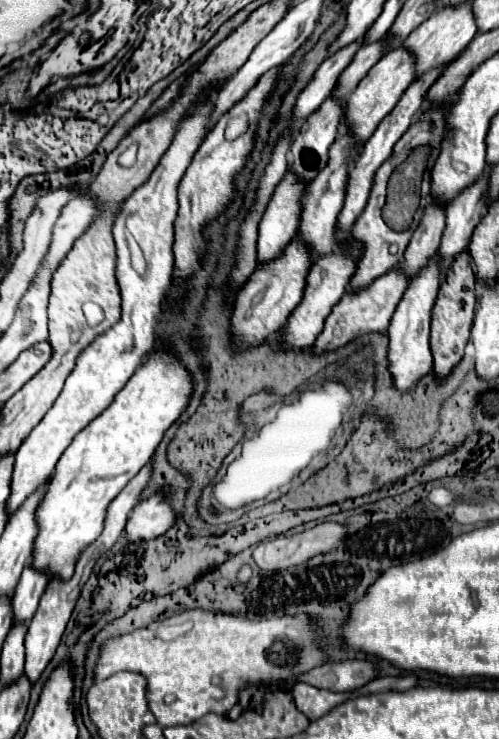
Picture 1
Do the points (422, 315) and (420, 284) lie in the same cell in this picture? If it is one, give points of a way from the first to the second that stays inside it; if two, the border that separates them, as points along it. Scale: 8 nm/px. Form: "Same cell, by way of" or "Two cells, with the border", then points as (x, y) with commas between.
Same cell, by way of (424, 300)

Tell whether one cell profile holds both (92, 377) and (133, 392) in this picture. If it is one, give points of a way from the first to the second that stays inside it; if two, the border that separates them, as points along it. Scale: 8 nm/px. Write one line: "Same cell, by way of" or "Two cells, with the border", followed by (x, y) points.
Two cells, with the border (93, 420), (110, 407), (119, 390), (122, 390), (126, 383), (129, 383), (130, 377), (134, 375), (136, 369), (148, 356)

